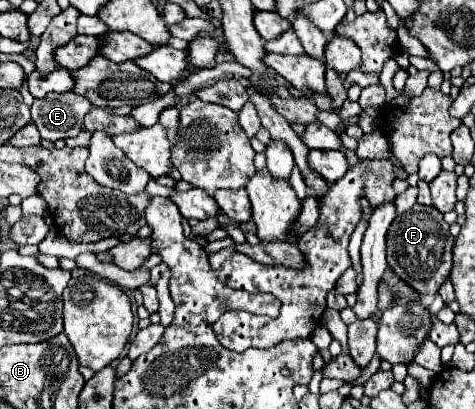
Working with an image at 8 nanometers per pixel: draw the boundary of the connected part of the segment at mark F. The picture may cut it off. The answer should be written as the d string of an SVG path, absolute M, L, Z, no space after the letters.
M415 204L411 210L399 214L387 232L387 262L389 268L407 280L421 294L437 294L439 286L449 278L455 238L449 234L449 224L437 208Z

